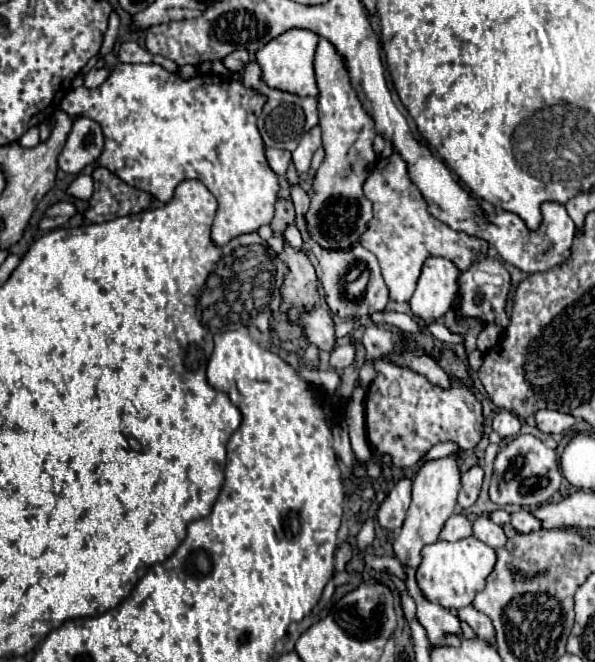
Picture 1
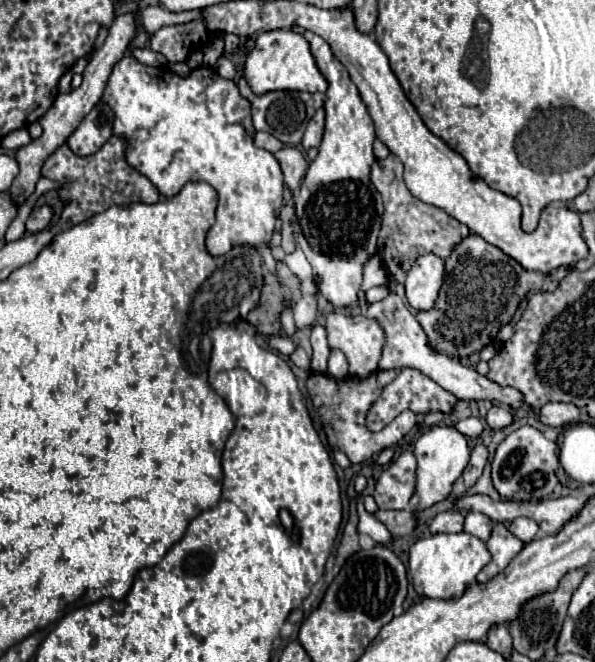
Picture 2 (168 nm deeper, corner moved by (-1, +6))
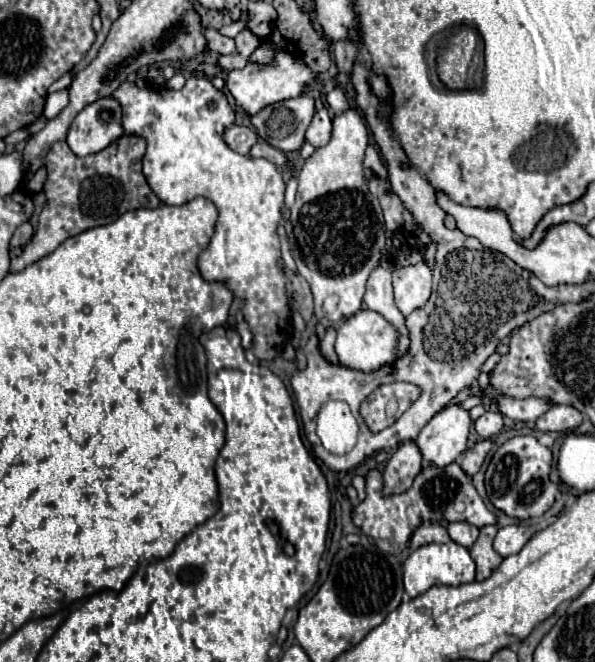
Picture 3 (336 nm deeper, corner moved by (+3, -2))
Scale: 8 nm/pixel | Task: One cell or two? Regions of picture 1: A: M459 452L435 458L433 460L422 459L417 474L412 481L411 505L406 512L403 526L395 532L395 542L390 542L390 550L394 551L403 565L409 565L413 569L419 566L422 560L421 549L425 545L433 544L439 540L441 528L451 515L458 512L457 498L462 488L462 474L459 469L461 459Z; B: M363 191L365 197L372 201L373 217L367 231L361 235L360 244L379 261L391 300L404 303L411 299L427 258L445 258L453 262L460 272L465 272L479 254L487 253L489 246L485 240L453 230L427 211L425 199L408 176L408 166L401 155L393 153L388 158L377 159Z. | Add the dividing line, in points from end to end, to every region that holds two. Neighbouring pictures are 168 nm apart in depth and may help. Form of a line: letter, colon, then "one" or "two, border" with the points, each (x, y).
A: one
B: one

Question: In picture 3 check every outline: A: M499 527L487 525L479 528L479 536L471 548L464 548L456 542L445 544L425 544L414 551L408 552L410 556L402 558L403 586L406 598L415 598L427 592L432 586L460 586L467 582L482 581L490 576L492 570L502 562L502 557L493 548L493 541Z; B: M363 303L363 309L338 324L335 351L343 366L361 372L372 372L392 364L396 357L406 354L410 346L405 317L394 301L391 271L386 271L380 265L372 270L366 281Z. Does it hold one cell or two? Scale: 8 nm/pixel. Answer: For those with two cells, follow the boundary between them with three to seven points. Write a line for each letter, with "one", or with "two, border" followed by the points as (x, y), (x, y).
A: two, border (469, 549), (469, 556), (474, 562), (475, 580)
B: two, border (364, 308), (366, 307), (381, 313), (396, 328), (398, 335), (396, 343), (397, 356)

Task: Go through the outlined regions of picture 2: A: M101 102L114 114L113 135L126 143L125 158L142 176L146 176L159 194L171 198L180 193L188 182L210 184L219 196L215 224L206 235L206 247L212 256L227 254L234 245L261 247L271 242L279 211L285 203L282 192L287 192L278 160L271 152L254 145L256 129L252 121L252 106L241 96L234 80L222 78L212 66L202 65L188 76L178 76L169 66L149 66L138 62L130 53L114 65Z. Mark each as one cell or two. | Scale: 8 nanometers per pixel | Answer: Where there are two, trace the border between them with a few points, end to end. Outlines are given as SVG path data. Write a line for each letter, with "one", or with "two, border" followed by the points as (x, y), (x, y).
A: one

